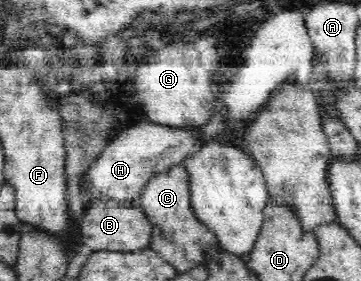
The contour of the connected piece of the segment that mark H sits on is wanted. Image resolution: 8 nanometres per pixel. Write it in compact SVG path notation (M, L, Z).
M157 123L139 124L129 130L123 130L104 148L103 154L92 164L87 172L87 182L83 192L87 205L95 197L111 197L119 201L136 202L141 196L142 188L152 176L193 154L199 146L197 140L203 136L203 130L170 127Z

